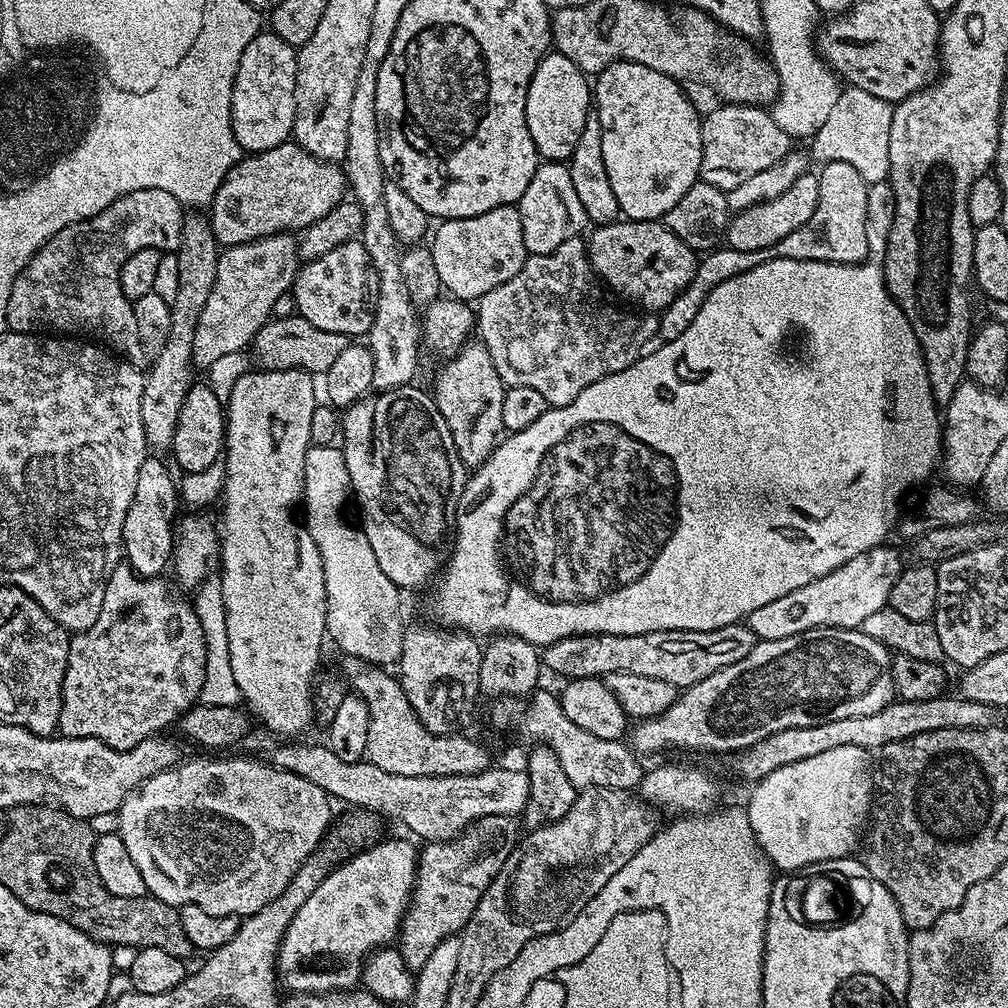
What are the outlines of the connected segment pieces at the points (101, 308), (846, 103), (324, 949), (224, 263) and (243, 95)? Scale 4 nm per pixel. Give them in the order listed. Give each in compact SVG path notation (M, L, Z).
M134 190L130 194L118 198L110 206L106 206L106 210L94 214L94 218L83 220L58 230L58 234L54 234L54 238L50 238L46 242L46 246L39 248L34 254L34 258L30 258L27 266L14 278L14 286L10 290L10 298L6 306L7 331L30 332L33 334L79 334L89 341L99 342L105 349L115 353L119 359L133 366L143 365L142 362L145 363L146 357L142 350L142 342L138 338L138 322L134 322L132 301L128 300L126 294L120 289L120 271L123 268L123 264L132 254L138 253L138 250L145 250L147 247L156 248L161 254L175 253L176 247L180 244L180 231L184 225L185 215L185 209L178 202L178 198L174 198L174 194L170 194L166 190Z
M845 87L834 103L824 125L811 138L808 150L811 159L818 164L830 161L846 162L861 174L865 185L887 181L889 174L890 124L893 121L893 105L866 90Z
M384 838L364 851L349 856L335 865L322 878L318 890L314 890L314 894L302 902L302 910L294 914L280 943L278 980L283 987L285 984L289 988L289 993L340 994L355 989L361 983L362 969L370 954L391 945L388 943L397 939L400 922L408 911L412 890L416 886L418 848L411 844L411 839L408 840Z
M280 232L245 244L230 244L221 251L210 298L202 306L192 343L193 365L208 369L222 354L244 352L262 326L273 319L274 301L289 295L298 271L298 240Z
M262 30L243 50L232 91L232 129L245 153L265 152L292 136L296 117L296 53L297 49L271 30Z

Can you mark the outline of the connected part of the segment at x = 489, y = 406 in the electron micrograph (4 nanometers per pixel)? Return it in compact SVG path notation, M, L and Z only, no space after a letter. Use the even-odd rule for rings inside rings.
M482 343L465 344L463 350L445 364L448 365L436 376L434 399L442 418L446 418L446 426L450 426L460 461L465 469L475 470L490 458L502 439L502 398L506 386L500 380L498 370L494 370L494 362Z

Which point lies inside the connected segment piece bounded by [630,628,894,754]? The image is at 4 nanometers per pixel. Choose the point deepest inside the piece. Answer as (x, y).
(823, 674)

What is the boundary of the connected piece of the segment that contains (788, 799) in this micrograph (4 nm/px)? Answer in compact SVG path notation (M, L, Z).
M836 746L800 762L790 763L771 771L766 778L753 785L745 812L750 818L757 847L777 870L804 870L810 864L823 864L828 860L847 859L860 840L866 818L871 815L876 782L870 772L869 751L858 746Z

